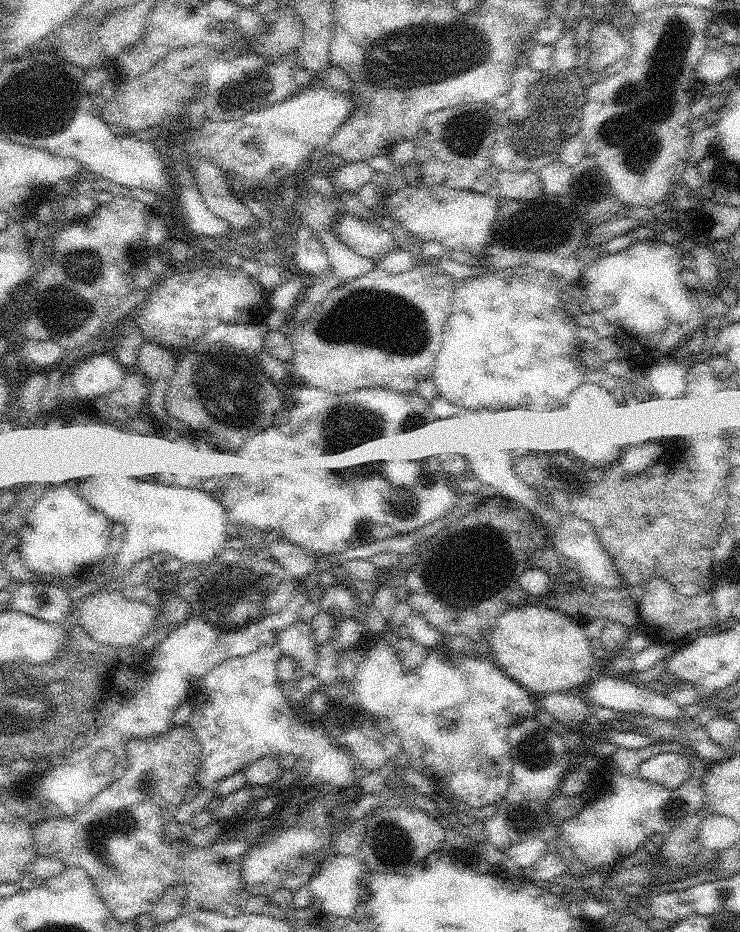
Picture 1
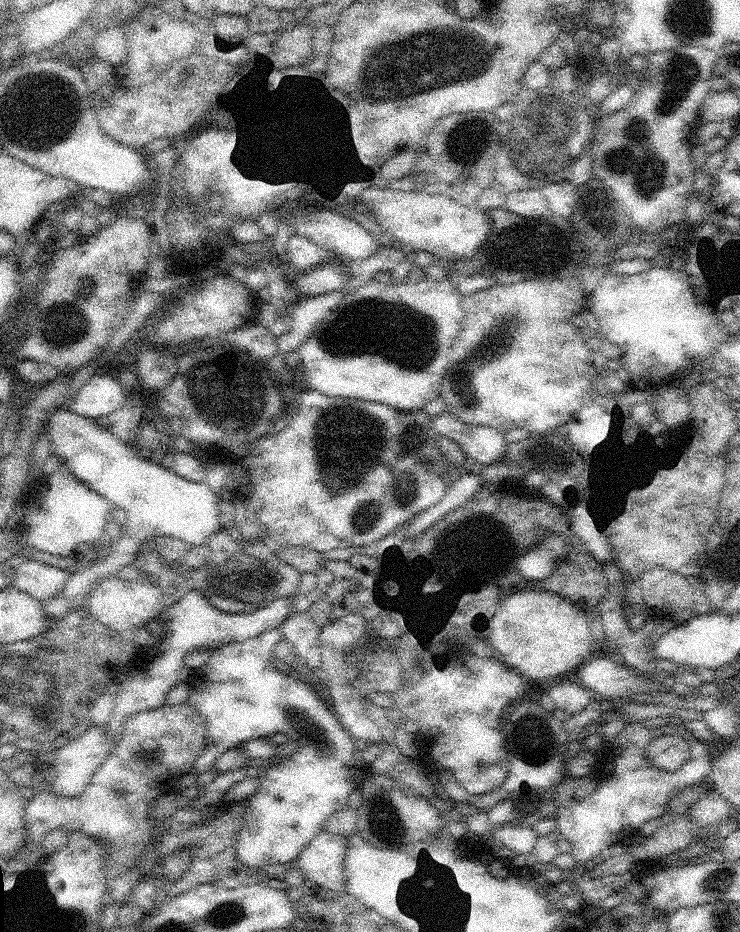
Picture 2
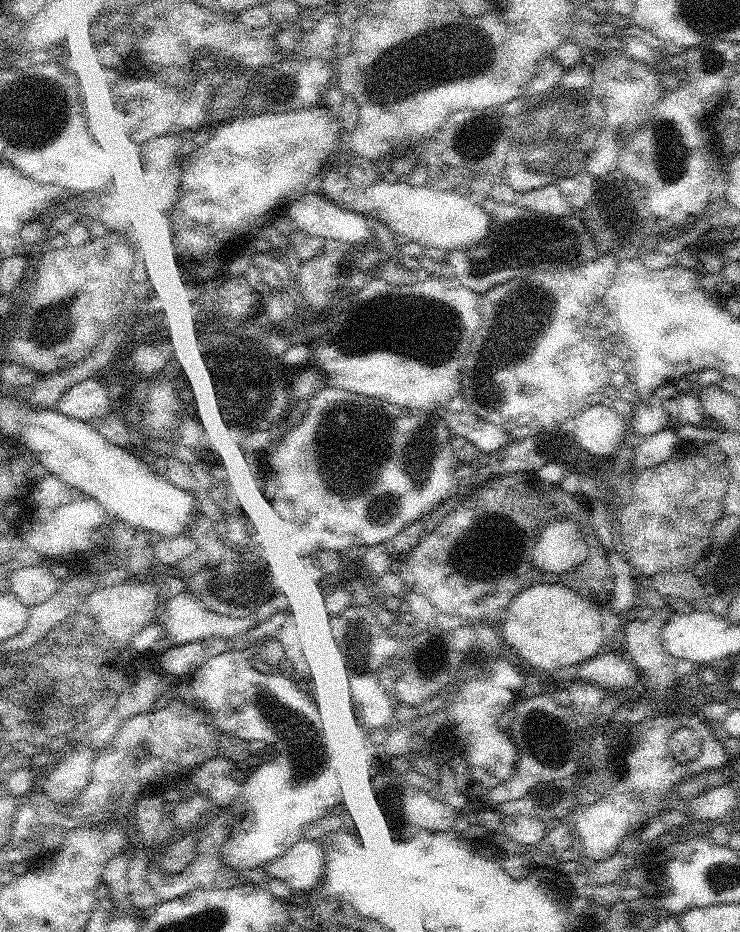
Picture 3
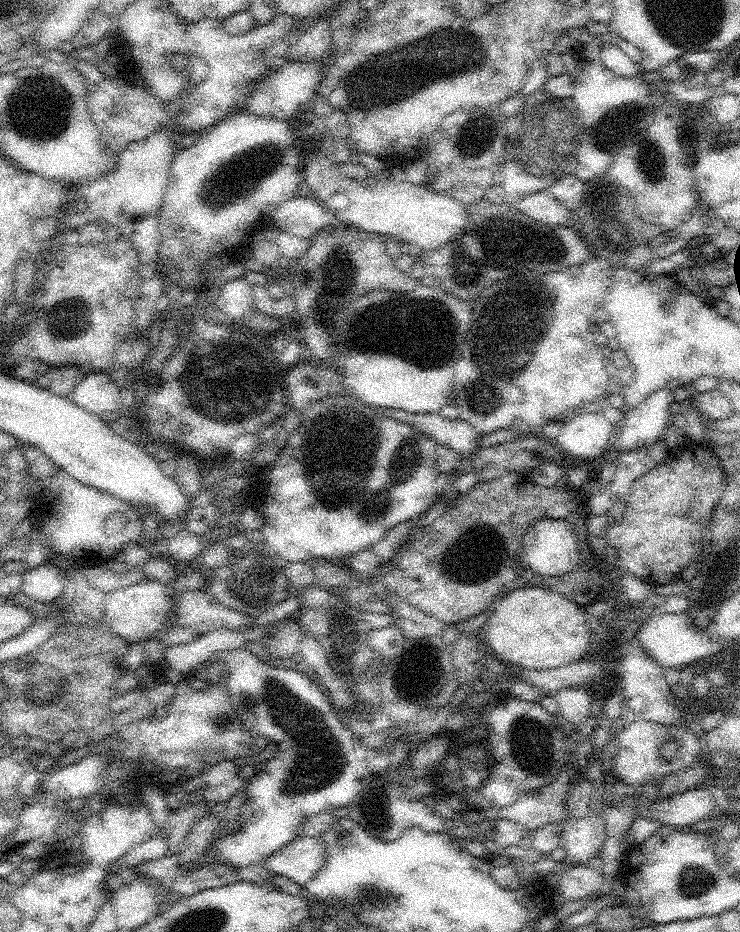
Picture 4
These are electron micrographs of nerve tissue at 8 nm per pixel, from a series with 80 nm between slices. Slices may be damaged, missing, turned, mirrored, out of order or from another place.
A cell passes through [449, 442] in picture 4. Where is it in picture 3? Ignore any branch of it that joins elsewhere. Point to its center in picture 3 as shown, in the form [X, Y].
[488, 439]

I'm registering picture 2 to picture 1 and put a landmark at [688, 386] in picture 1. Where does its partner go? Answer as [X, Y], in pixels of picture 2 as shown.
[689, 402]

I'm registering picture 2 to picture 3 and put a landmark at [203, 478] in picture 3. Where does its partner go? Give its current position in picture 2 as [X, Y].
[211, 475]

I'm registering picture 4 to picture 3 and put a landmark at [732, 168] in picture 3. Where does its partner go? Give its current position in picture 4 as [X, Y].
[712, 175]

